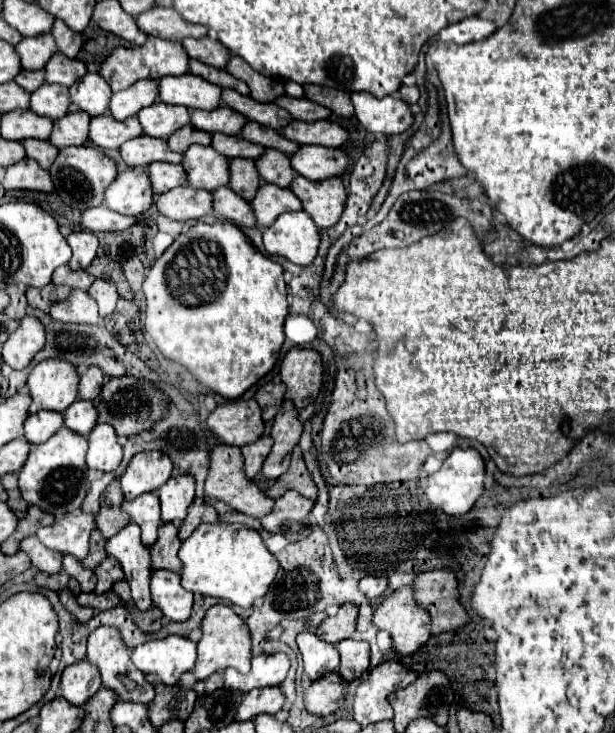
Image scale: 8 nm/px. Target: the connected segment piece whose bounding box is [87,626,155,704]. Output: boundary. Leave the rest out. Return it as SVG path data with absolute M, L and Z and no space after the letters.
M99 626L89 634L87 640L87 658L99 668L101 680L105 688L111 688L117 692L119 700L131 700L131 702L143 702L149 704L155 698L155 686L145 682L143 678L137 678L133 674L133 662L129 656L129 648L121 638L121 632L115 626Z

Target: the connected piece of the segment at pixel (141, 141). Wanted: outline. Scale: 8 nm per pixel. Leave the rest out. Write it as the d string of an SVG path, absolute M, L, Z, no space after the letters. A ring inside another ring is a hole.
M139 136L133 140L127 140L121 146L121 156L127 166L149 166L151 162L173 162L179 164L183 160L183 154L169 150L167 140L163 138L151 138L151 136ZM131 162L147 162L147 164L131 164Z

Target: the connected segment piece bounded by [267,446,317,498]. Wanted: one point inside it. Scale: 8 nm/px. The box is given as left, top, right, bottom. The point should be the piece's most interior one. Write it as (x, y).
(298, 478)

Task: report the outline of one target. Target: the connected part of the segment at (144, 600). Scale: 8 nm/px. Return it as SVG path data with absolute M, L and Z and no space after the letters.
M131 522L127 524L119 534L107 540L107 554L115 556L125 572L125 580L131 586L133 600L139 610L151 608L151 592L149 592L149 580L151 580L151 556L149 548L141 542L141 528Z

